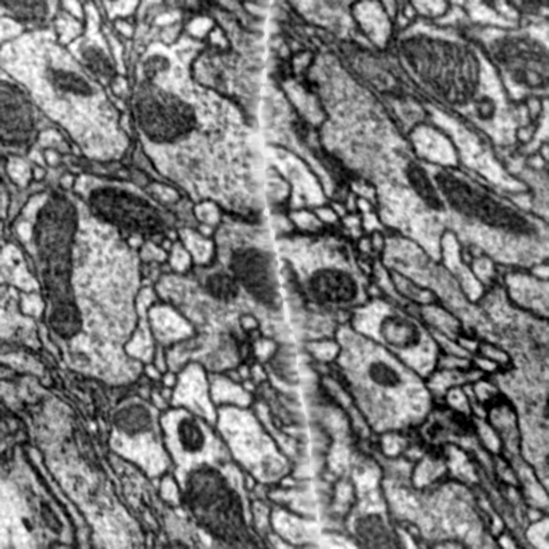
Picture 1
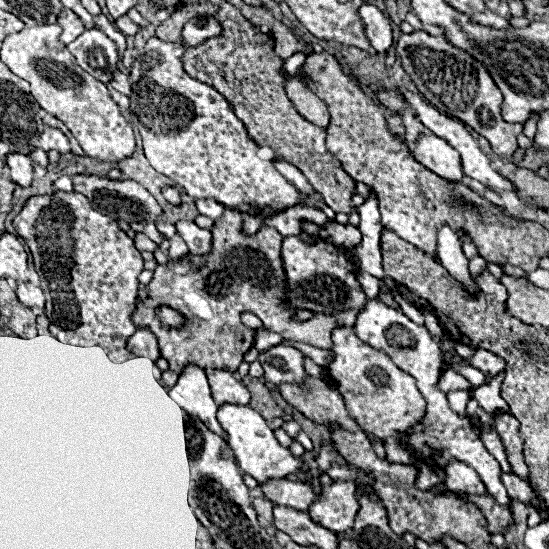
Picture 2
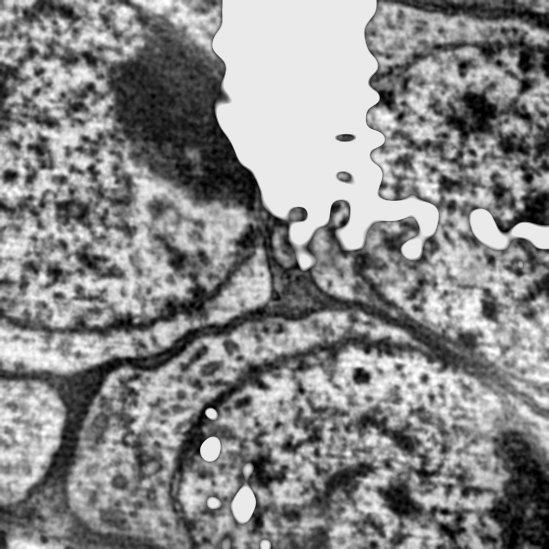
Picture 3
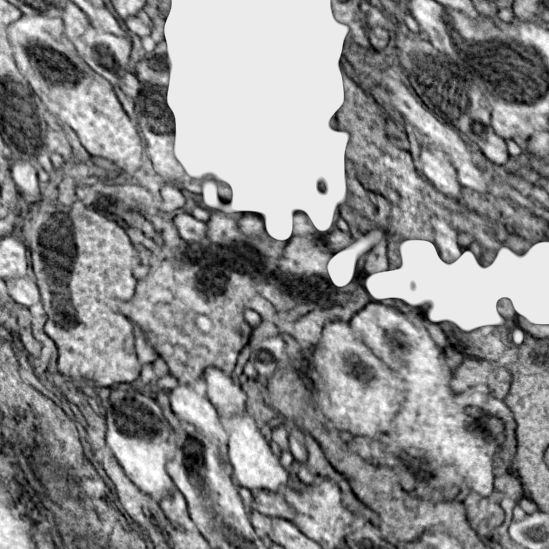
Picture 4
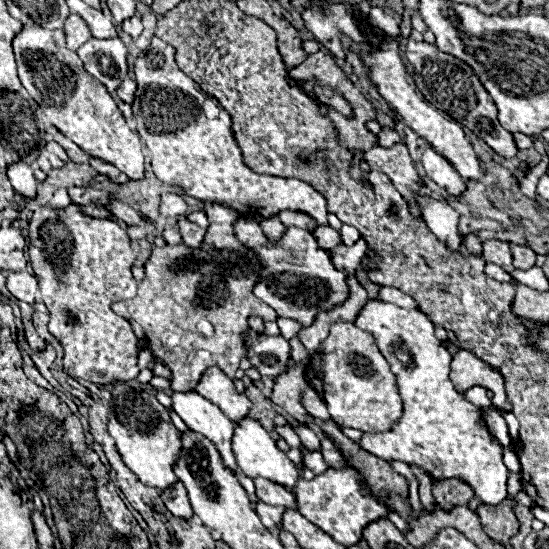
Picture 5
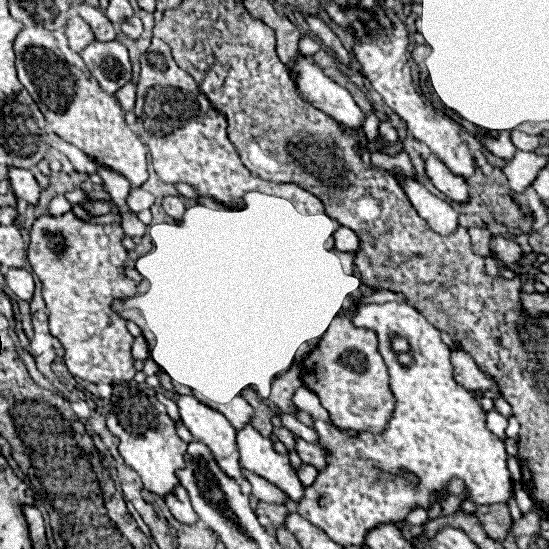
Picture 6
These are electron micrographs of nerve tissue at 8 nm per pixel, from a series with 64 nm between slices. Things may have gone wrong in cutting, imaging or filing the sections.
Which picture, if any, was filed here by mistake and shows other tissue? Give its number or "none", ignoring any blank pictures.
3

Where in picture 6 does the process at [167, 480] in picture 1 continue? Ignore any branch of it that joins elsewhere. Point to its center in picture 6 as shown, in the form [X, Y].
[179, 504]

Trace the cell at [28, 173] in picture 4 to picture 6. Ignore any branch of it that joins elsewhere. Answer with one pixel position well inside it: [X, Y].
[25, 187]

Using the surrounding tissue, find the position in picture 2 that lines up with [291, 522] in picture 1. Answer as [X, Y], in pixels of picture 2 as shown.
[291, 517]

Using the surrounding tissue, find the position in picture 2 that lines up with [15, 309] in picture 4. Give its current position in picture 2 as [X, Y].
[18, 307]

